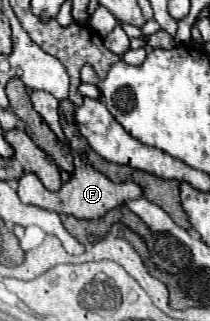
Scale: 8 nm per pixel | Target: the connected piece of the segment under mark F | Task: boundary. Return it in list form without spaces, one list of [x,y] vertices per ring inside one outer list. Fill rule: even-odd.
[[[75,155],[73,159],[74,171],[71,179],[67,183],[63,183],[63,187],[59,191],[49,191],[43,187],[41,179],[35,173],[25,173],[19,179],[19,199],[23,203],[29,205],[37,205],[49,211],[57,211],[57,213],[65,213],[65,215],[73,215],[77,219],[101,219],[107,211],[123,205],[129,199],[139,199],[143,197],[143,191],[137,183],[133,181],[125,181],[125,183],[113,183],[109,181],[103,173],[99,173],[97,169],[93,169],[91,165],[87,165],[79,155]]]

